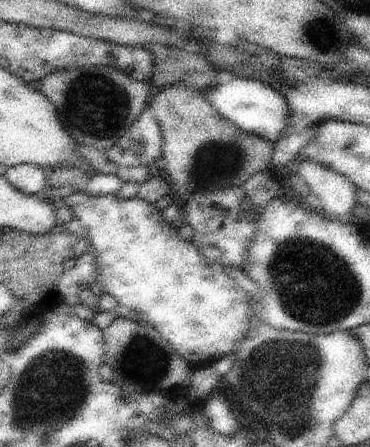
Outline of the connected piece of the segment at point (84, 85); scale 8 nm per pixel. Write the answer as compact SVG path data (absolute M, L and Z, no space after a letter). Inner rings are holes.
M85 65L73 69L53 71L40 81L39 90L55 105L69 135L77 141L99 141L113 147L121 136L139 119L143 109L151 103L154 89L137 81L130 72L107 65ZM97 97L97 103L95 103Z

